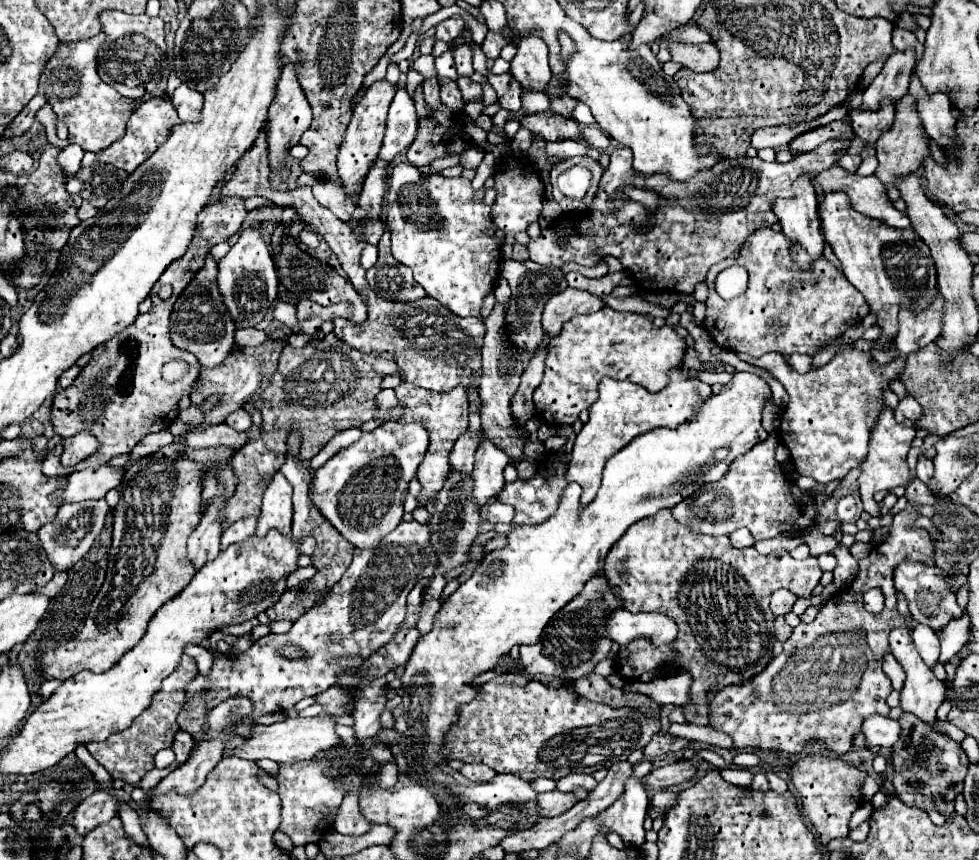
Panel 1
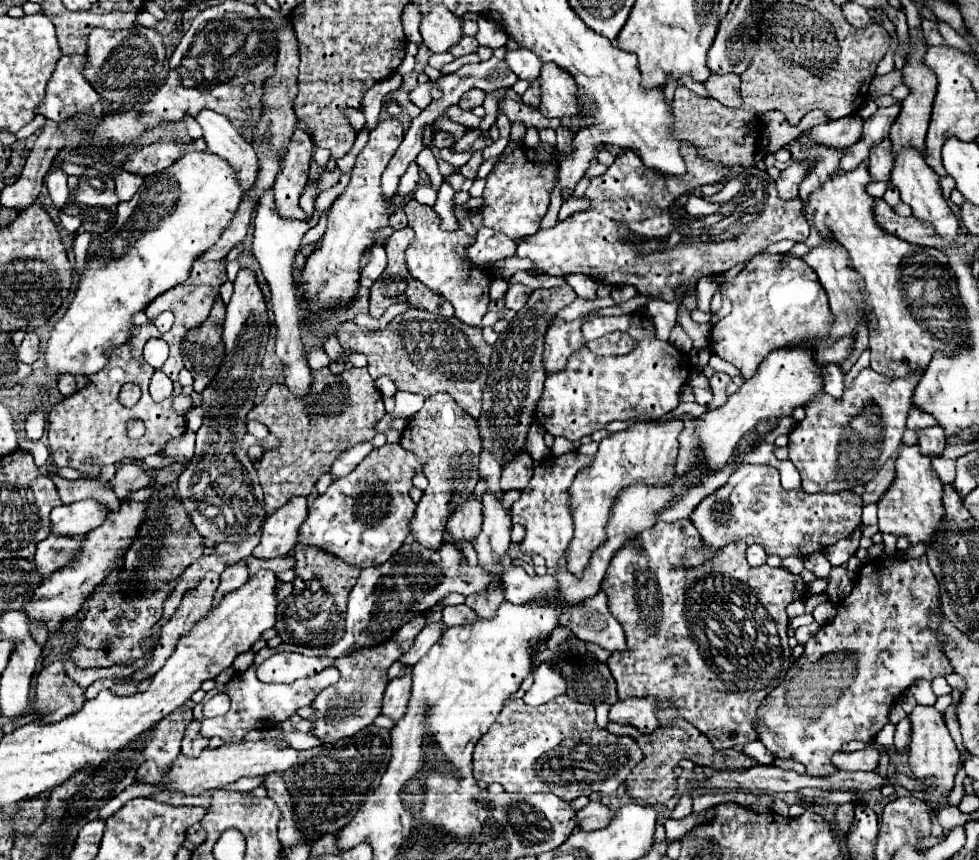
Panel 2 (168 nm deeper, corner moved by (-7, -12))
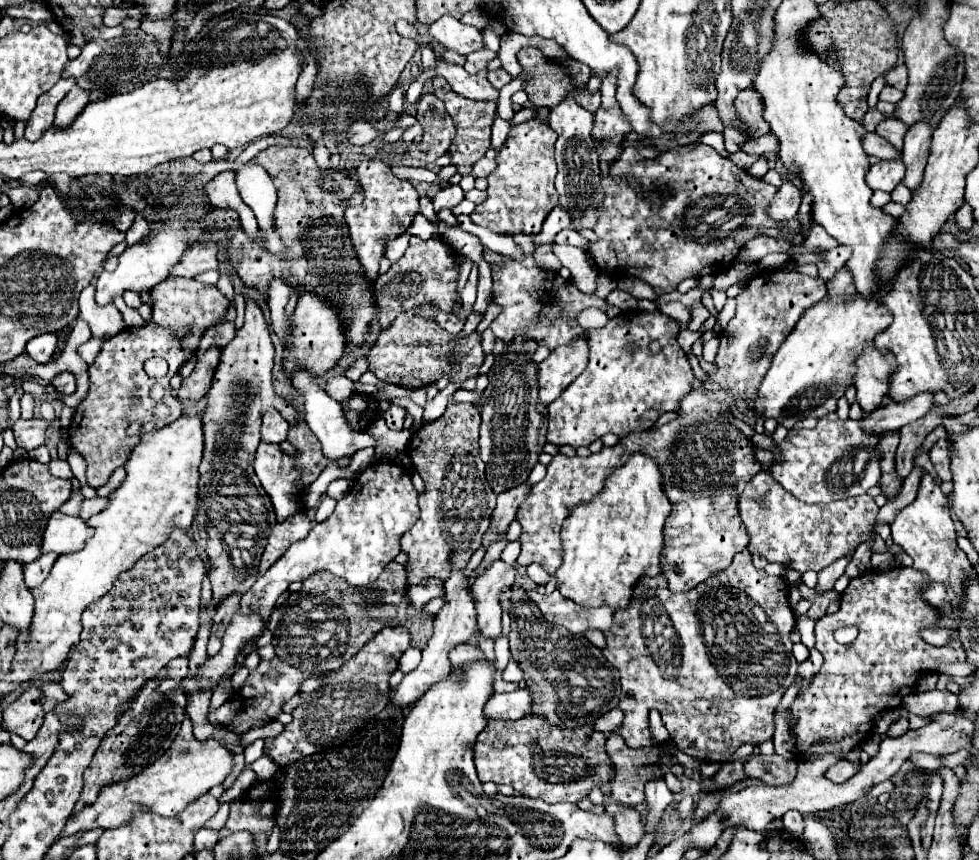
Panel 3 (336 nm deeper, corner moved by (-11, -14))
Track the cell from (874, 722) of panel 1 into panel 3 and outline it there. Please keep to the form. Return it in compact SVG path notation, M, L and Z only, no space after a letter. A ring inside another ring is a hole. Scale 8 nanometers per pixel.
M841 759L839 763L835 763L825 771L825 777L833 783L845 783L849 777L853 777L859 771L859 767L861 767L859 763L849 763L847 759Z

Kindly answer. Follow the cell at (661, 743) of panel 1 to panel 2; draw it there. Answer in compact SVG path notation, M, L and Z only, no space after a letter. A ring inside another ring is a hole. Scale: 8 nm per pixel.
M681 719L673 721L667 729L657 727L653 733L639 733L639 729L633 729L633 725L615 725L611 721L607 723L607 729L615 735L629 735L639 743L645 759L643 759L643 763L639 763L631 771L631 775L625 781L625 787L627 787L629 797L633 797L633 799L637 799L639 803L645 803L645 805L663 805L667 799L671 799L675 795L677 781L675 781L675 775L673 775L673 769L683 759L691 759L697 765L707 765L707 767L717 769L717 771L749 769L749 767L757 765L751 757L747 757L747 755L743 755L735 749L723 749L723 751L713 749L709 739L703 733L699 733L699 729L695 729L691 723L681 721Z

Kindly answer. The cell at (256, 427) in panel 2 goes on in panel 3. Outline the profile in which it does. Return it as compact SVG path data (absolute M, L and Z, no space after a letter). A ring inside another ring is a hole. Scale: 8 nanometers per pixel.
M277 409L265 411L263 415L263 427L261 427L261 439L269 443L283 443L289 433L289 423L281 417Z

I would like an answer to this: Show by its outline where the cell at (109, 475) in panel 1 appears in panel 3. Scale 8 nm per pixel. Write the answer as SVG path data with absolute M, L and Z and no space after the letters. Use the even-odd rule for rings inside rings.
M55 511L47 521L47 529L43 533L43 555L45 553L67 555L71 551L81 551L83 543L91 535L93 529L87 527L83 519Z

